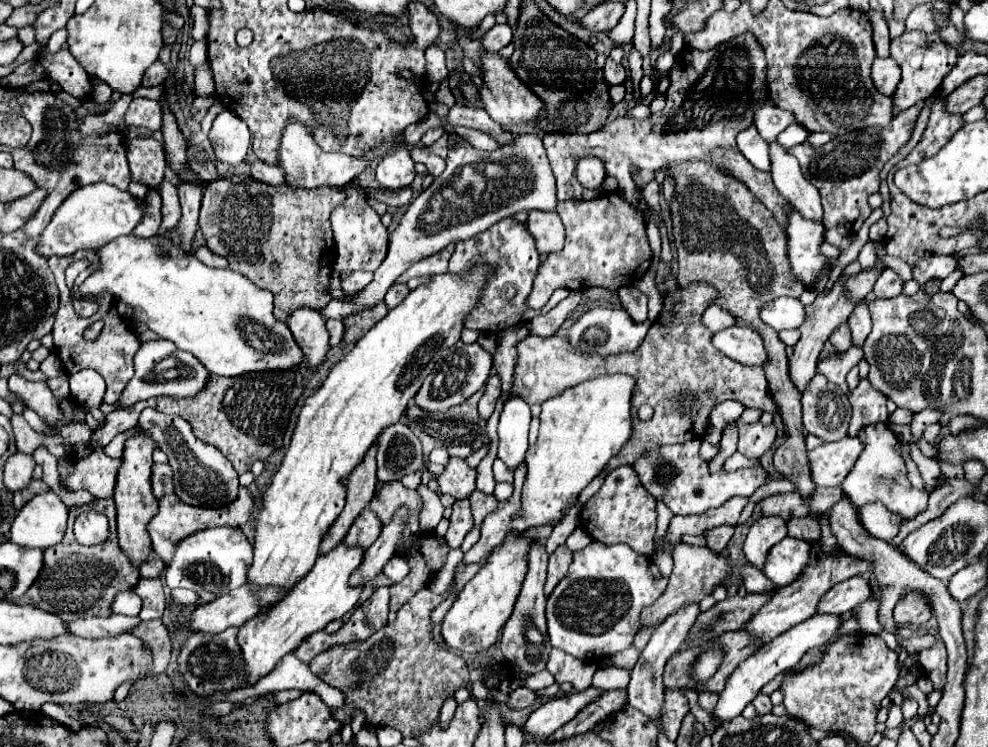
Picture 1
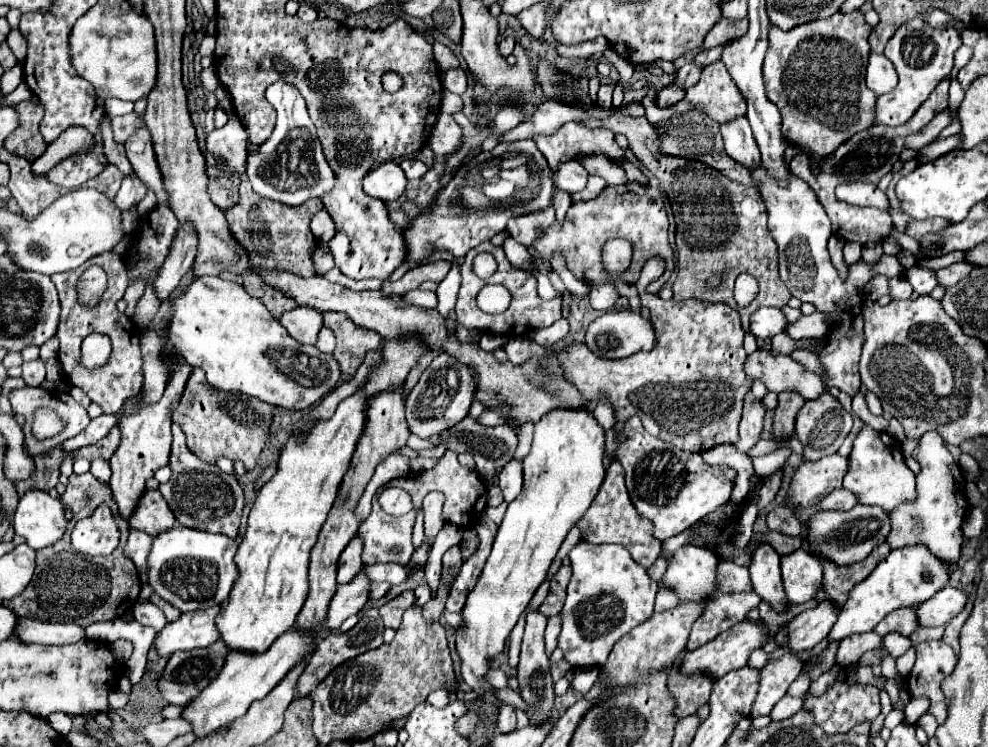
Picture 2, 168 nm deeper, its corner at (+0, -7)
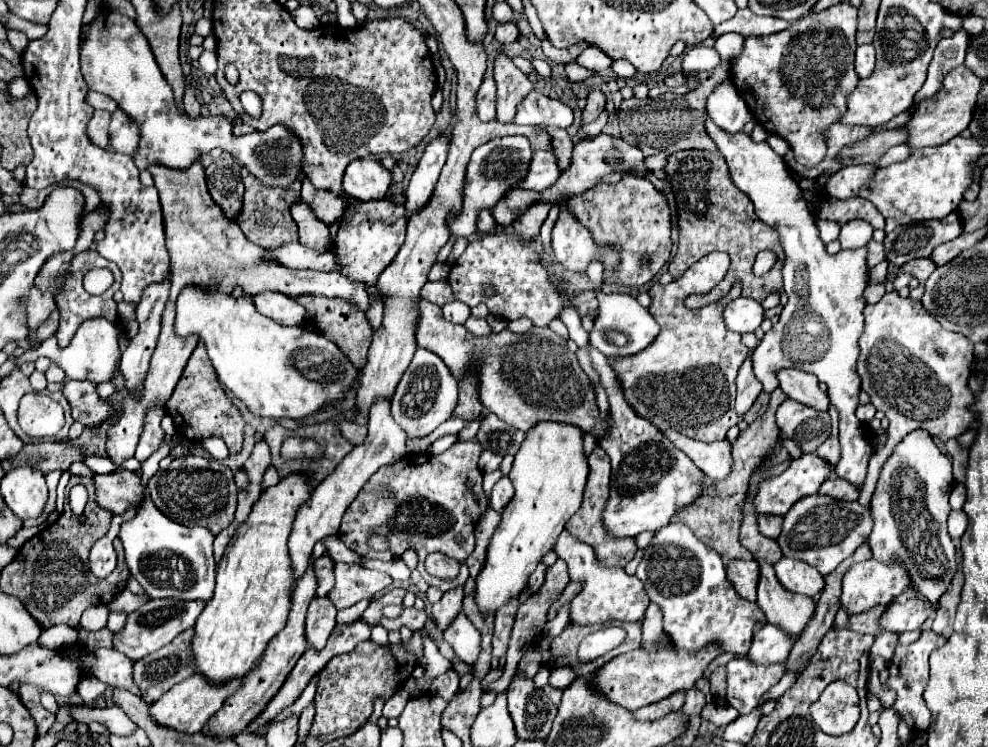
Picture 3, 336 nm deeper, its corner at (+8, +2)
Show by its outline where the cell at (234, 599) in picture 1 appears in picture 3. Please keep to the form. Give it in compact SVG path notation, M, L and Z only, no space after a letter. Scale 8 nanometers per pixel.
M161 598L161 600L149 600L145 606L141 606L139 610L131 612L127 616L125 626L115 632L113 636L113 648L123 652L131 662L141 660L143 656L167 646L177 634L181 634L183 630L195 626L197 616L201 614L201 610L205 608L203 602L195 600L195 602L185 602L179 598Z

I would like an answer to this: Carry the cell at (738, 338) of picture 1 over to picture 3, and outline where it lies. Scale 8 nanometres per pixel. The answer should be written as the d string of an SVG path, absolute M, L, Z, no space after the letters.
M797 368L779 370L779 386L789 398L805 406L811 406L819 412L827 412L831 406L829 396L819 388L817 378L809 372L803 372Z

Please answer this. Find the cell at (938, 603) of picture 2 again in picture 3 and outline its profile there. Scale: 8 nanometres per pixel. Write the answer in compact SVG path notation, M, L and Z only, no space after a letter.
M907 588L899 594L899 598L895 598L895 602L891 602L891 606L885 608L883 616L879 618L879 626L883 632L903 634L907 630L921 628L933 610L937 610L937 604L925 602L921 594Z

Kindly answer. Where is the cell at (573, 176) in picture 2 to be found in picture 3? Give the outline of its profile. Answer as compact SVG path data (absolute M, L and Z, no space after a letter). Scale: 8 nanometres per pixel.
M537 150L531 156L531 166L527 170L527 178L523 178L523 182L519 184L519 188L527 188L527 190L545 190L551 188L559 178L559 168L553 160L553 156L545 150Z

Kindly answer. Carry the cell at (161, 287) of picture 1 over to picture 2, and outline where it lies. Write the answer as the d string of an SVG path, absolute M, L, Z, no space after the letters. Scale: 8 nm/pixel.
M195 277L179 297L171 299L171 313L167 317L167 339L169 343L177 349L179 355L183 355L183 359L191 365L191 367L203 367L203 371L207 373L207 381L209 385L217 387L219 391L241 391L241 393L247 393L249 397L257 397L265 403L271 403L275 407L285 407L285 409L307 409L311 407L313 403L317 403L321 397L325 397L329 391L333 391L337 385L339 385L339 377L341 377L341 371L339 371L339 365L337 361L331 357L331 355L325 355L321 353L317 347L311 347L311 345L301 345L297 343L289 333L287 329L281 327L281 323L267 311L267 307L263 307L263 303L255 297L251 297L243 285L237 285L237 283L231 283L231 281L223 281L219 277Z

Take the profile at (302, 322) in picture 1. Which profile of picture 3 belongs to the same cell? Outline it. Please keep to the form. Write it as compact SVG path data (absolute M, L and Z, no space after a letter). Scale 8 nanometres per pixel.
M267 290L263 294L253 296L251 300L263 316L267 316L267 318L279 322L279 324L299 326L305 318L305 308L301 304L297 304L293 298L285 296L285 294Z

